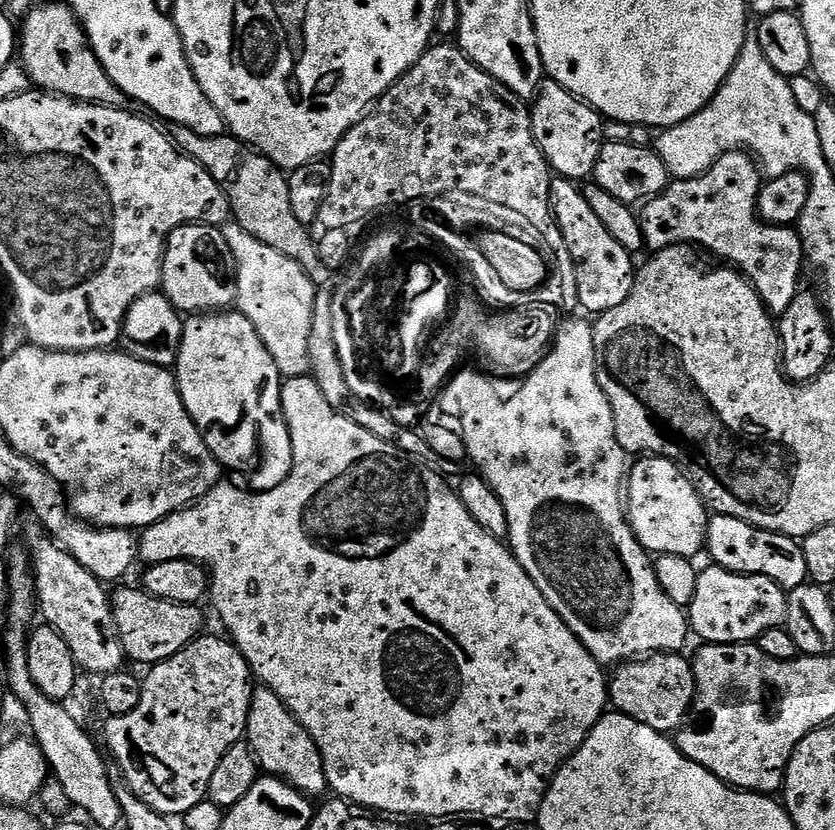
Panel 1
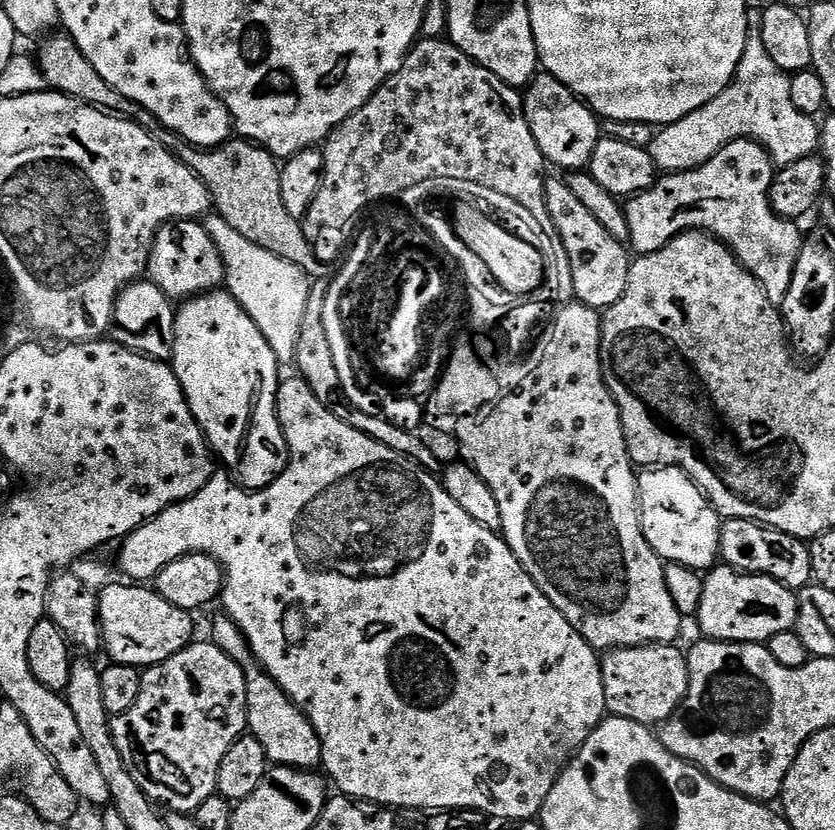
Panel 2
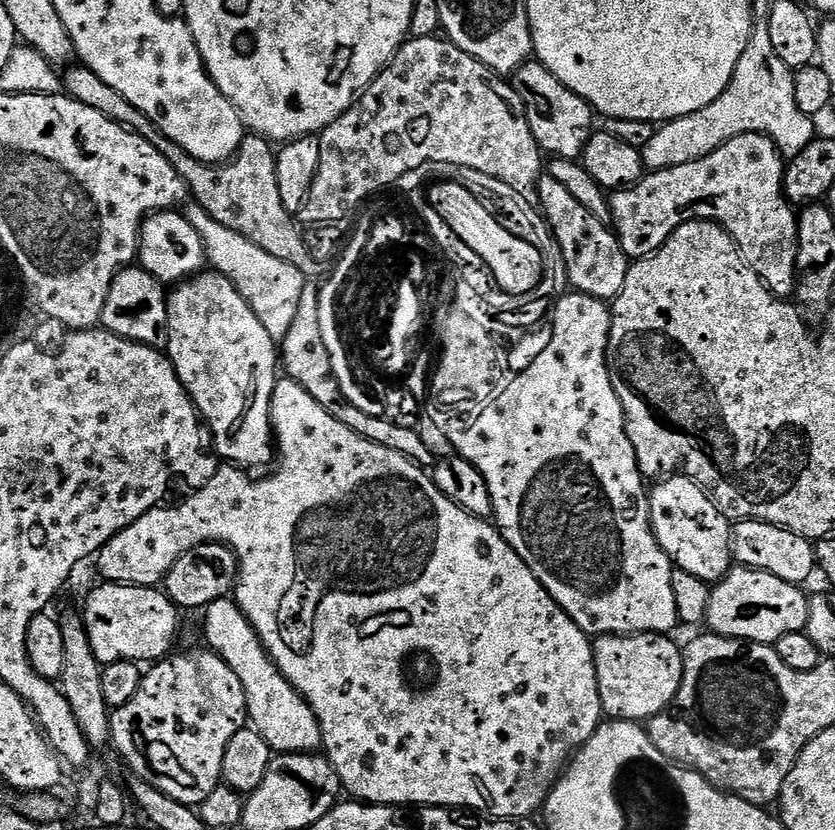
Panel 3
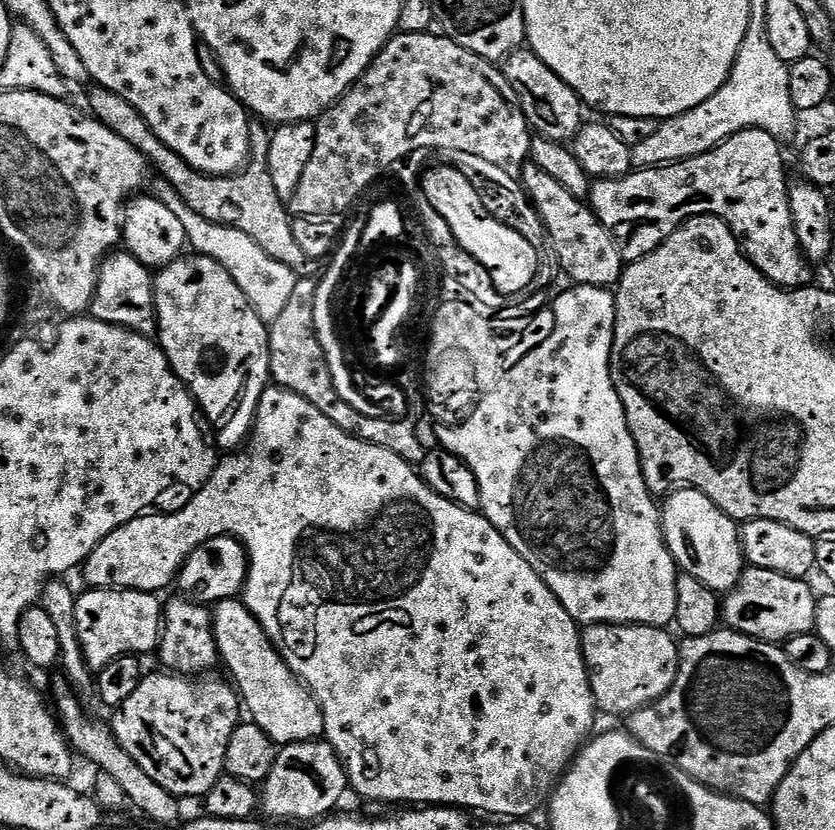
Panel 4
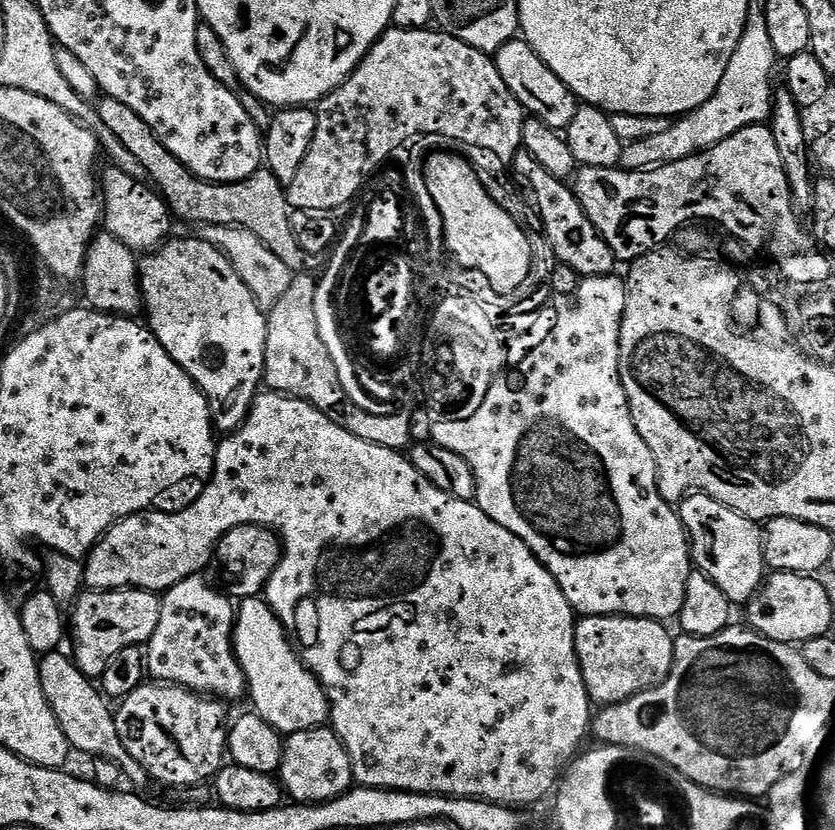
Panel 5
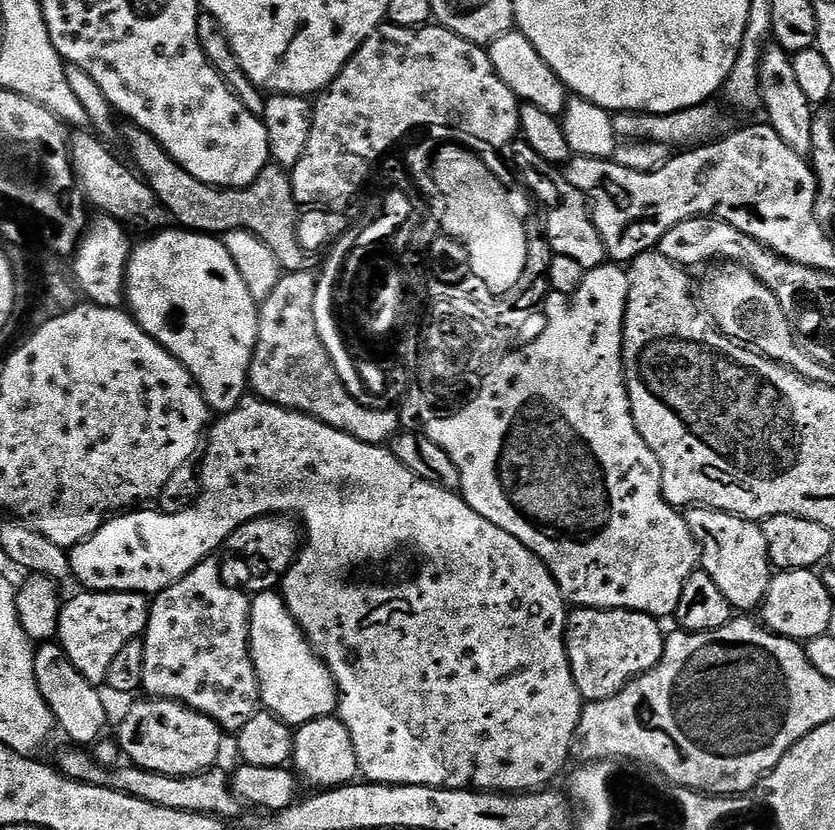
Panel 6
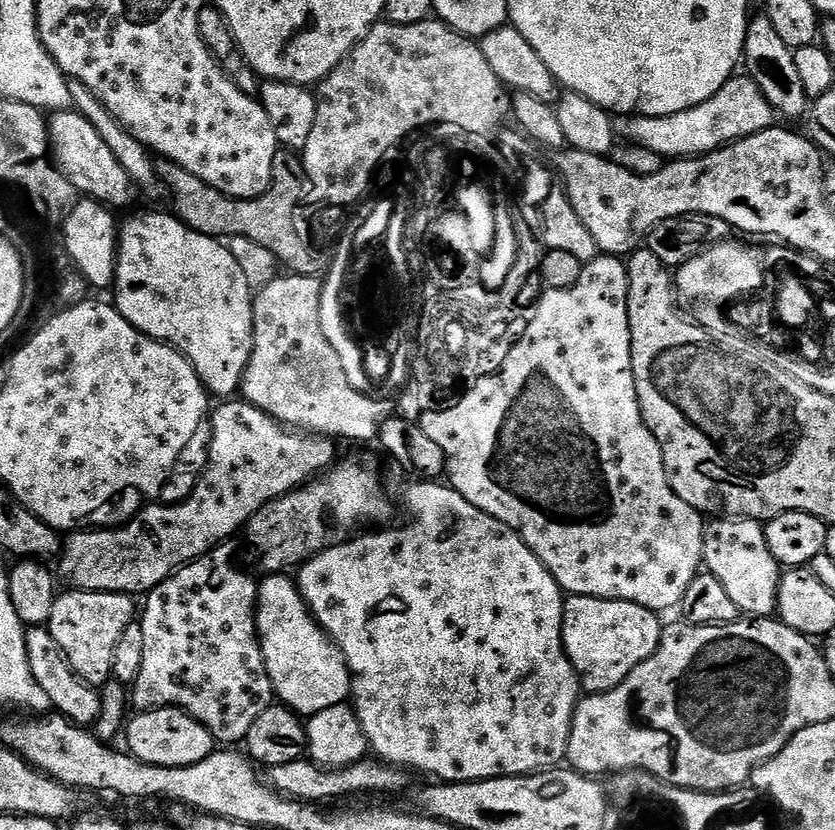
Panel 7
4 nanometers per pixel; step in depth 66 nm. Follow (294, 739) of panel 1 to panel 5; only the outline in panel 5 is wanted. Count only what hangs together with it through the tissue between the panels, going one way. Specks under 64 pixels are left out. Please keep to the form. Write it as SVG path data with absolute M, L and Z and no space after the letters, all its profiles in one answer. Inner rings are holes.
M250 596L239 601L232 645L244 676L248 679L247 699L252 699L251 707L256 715L270 722L274 730L291 734L329 723L330 709L324 685L306 667L301 653L290 639L288 629L273 615L267 600Z

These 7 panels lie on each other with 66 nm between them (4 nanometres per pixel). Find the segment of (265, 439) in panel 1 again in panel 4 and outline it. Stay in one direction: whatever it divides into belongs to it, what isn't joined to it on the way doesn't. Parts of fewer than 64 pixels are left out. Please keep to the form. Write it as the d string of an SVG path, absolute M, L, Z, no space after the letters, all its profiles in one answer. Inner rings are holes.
M188 254L170 262L155 273L154 287L156 327L161 350L176 371L176 377L192 393L192 399L196 401L203 419L212 423L212 428L216 431L215 443L228 448L224 450L239 449L251 436L258 402L270 387L272 367L268 349L269 325L258 318L246 294L238 290L238 282L234 282L234 278L230 278L230 274L209 256Z

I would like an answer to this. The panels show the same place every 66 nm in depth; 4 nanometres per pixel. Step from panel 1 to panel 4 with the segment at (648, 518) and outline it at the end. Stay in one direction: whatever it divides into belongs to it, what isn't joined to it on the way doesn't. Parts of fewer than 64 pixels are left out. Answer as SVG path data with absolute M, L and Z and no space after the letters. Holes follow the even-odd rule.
M687 486L677 488L663 501L660 524L664 528L664 541L668 544L670 554L676 560L676 567L681 573L698 578L698 582L702 582L718 594L727 594L736 587L746 567L744 551L740 545L740 528L737 521L719 509L709 496L696 488Z

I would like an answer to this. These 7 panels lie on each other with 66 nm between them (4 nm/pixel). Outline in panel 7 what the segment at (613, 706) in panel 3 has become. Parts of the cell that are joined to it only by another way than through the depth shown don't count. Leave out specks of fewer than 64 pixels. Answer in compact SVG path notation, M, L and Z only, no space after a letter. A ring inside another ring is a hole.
M569 595L562 614L562 642L585 693L614 690L660 645L661 617L646 606L625 600Z

